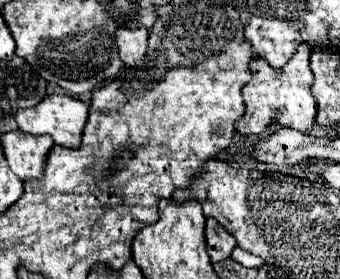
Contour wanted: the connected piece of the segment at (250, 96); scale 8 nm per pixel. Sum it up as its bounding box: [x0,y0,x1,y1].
[236,44,316,136]

